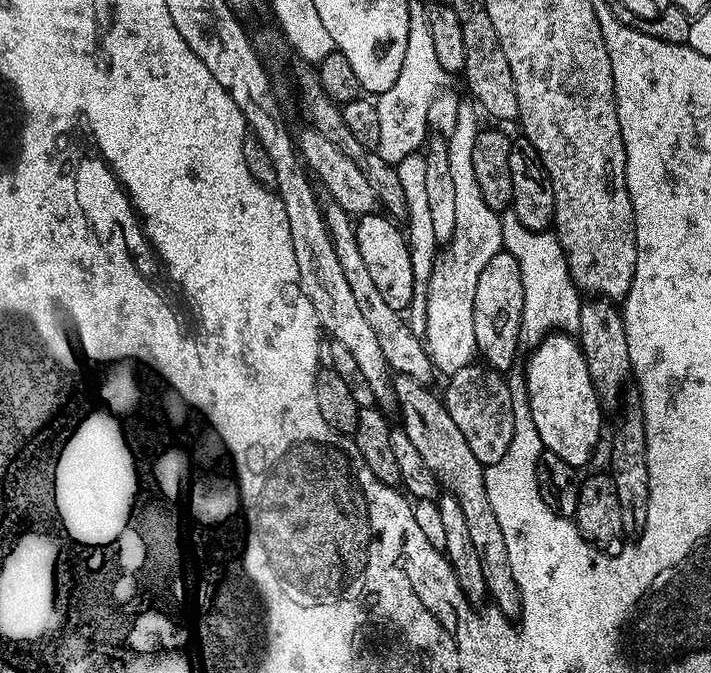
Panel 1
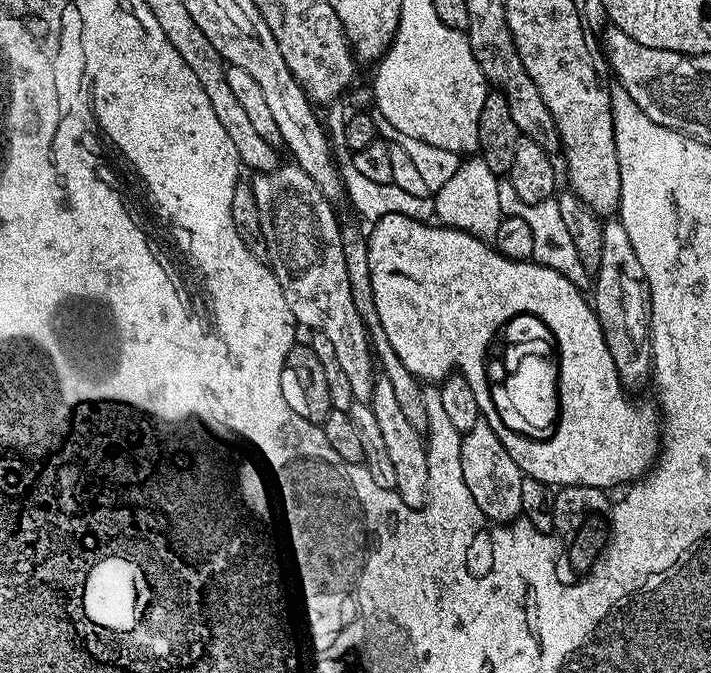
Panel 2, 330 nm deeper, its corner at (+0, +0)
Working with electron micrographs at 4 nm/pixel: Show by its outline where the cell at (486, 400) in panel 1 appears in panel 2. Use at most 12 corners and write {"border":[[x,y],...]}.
{"border":[[487,422],[463,433],[462,478],[485,521],[521,515],[524,471]]}

